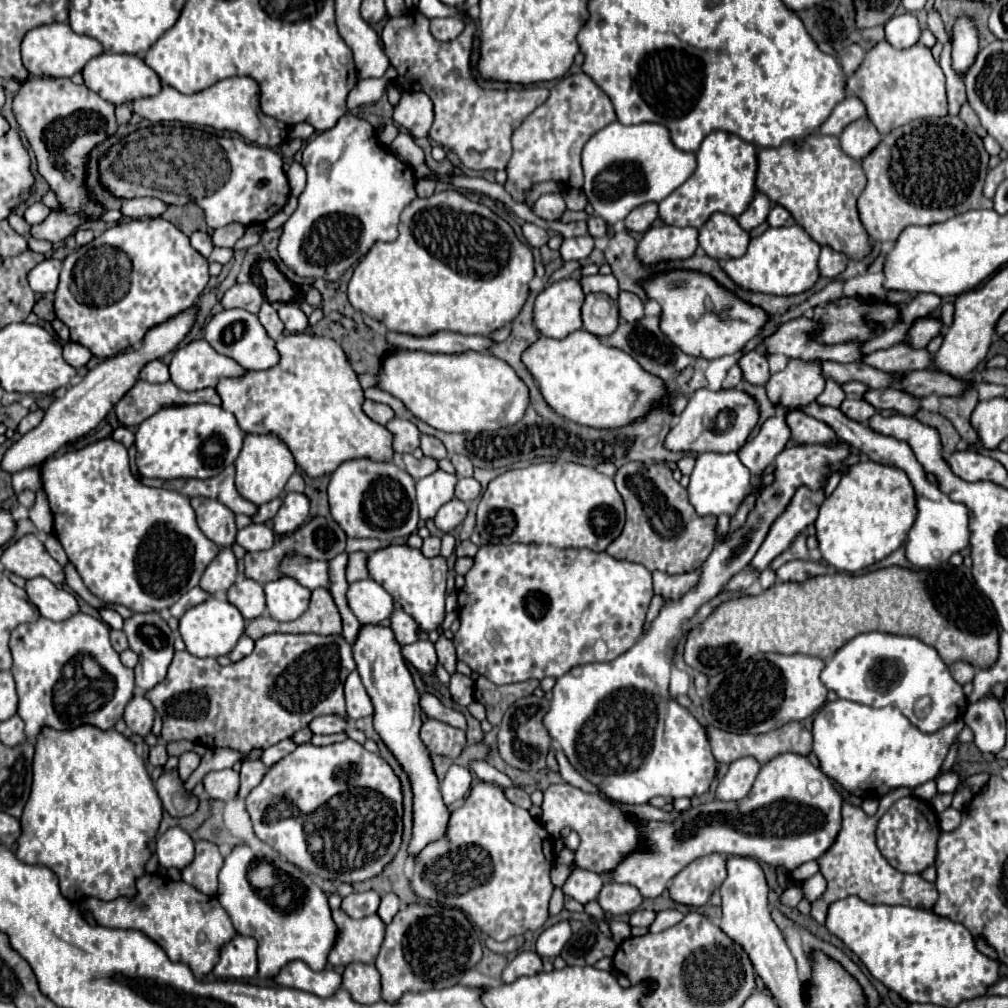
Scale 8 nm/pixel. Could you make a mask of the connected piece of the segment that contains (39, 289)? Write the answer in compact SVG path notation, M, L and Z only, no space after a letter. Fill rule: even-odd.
M44 259L38 263L30 273L28 273L28 283L34 293L54 293L58 285L58 273L60 273L62 263L58 259Z

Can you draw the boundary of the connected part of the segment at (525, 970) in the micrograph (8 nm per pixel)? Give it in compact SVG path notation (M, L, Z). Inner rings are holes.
M520 951L510 963L508 967L504 969L502 973L502 981L504 983L512 983L516 981L518 977L524 977L524 975L536 975L542 971L542 959L538 953L534 951Z

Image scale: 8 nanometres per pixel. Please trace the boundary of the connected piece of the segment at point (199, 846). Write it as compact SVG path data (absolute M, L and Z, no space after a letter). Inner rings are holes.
M196 841L196 857L186 869L182 869L182 879L206 895L216 895L220 869L222 855L218 847L210 845L210 841Z

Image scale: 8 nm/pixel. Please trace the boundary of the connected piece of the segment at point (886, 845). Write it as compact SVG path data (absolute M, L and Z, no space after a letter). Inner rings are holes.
M902 797L898 799L878 821L876 839L878 849L884 855L884 859L902 873L922 873L926 867L936 863L936 851L938 851L938 837L940 837L940 825L936 811L918 797Z

